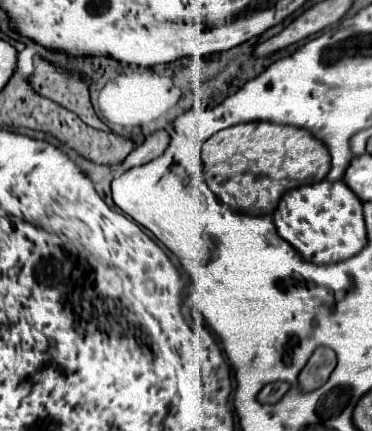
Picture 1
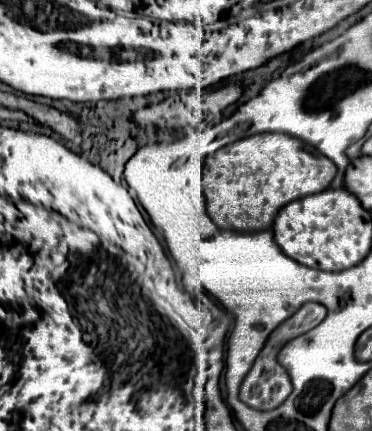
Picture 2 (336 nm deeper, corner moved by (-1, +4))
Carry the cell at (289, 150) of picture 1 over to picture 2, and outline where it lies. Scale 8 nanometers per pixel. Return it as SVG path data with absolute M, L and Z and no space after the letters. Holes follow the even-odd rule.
M280 132L254 134L220 148L204 160L202 184L206 212L224 230L268 230L280 208L292 200L328 190L334 176L336 164L302 140Z

